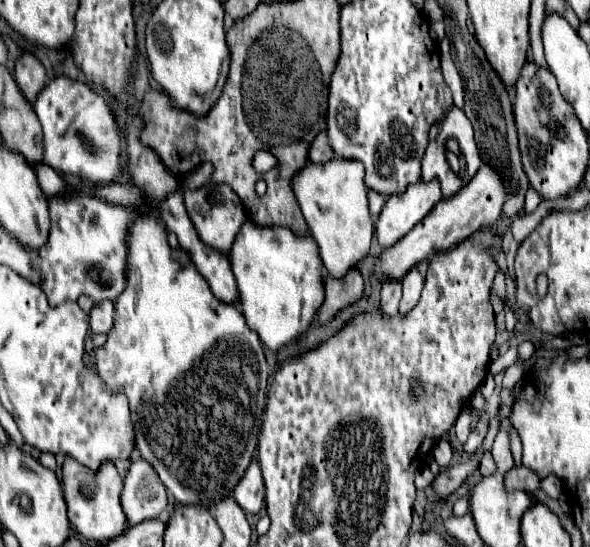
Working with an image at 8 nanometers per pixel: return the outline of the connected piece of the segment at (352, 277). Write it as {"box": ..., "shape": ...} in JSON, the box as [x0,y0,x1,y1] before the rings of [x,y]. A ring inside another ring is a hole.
{"box":[317,268,363,324],"shape":[[[353,268],[343,278],[327,278],[325,280],[325,302],[317,314],[319,324],[327,324],[339,310],[345,306],[357,304],[363,294],[363,278]]]}

